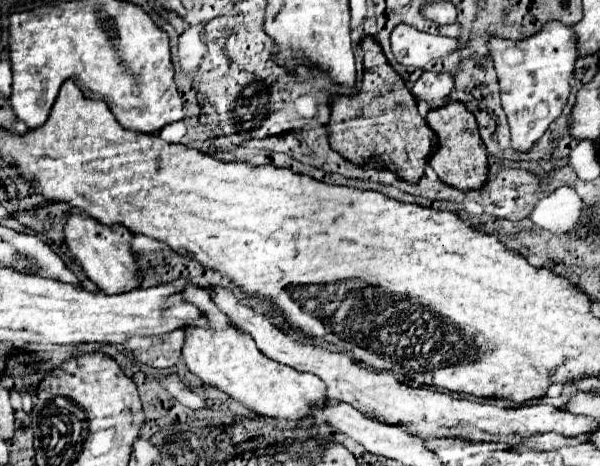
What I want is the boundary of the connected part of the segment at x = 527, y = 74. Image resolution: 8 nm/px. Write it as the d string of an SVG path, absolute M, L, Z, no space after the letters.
M549 22L539 34L521 42L491 38L489 50L499 76L503 110L509 118L511 148L528 152L549 124L559 118L569 98L569 78L573 78L573 66L577 60L573 30L561 22Z

